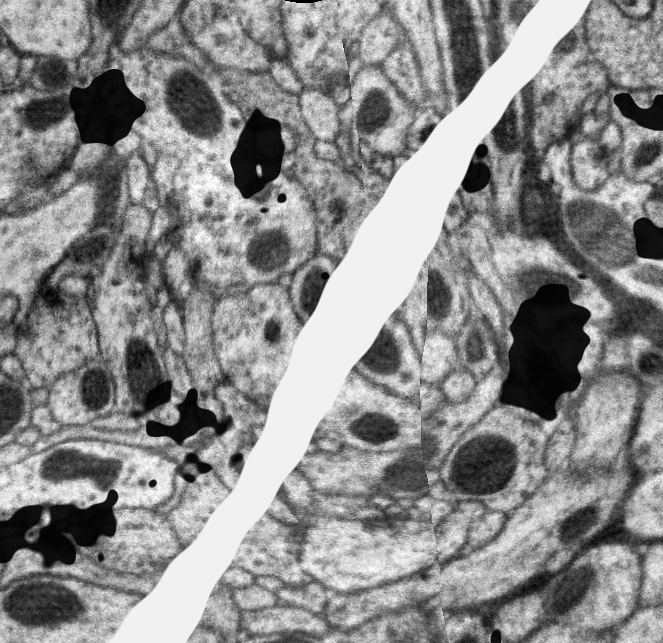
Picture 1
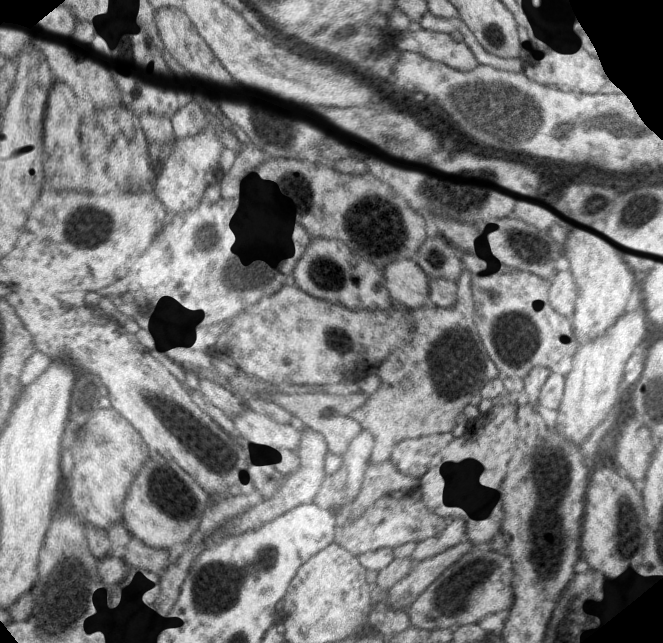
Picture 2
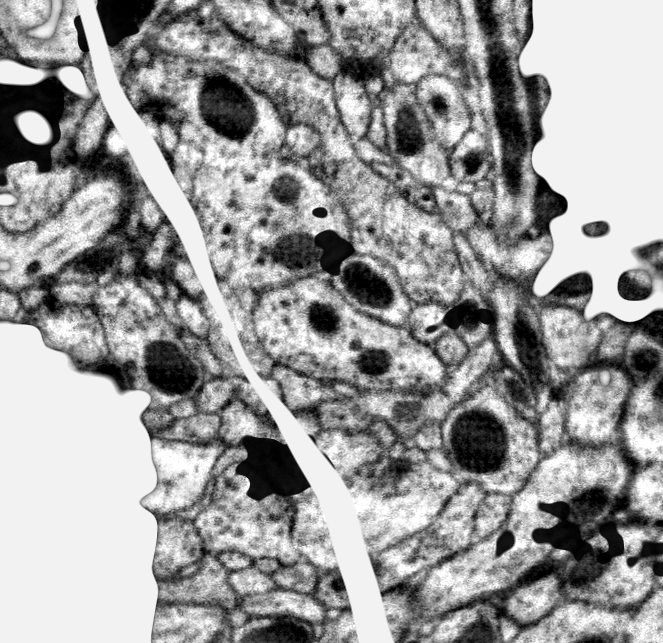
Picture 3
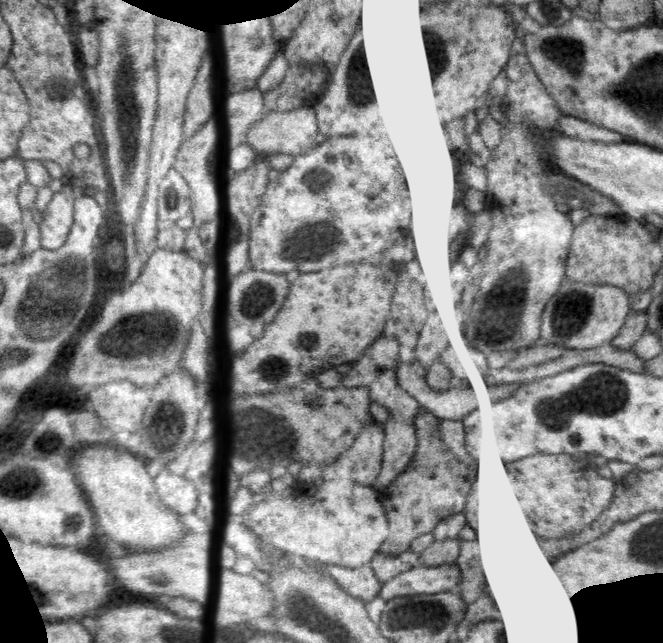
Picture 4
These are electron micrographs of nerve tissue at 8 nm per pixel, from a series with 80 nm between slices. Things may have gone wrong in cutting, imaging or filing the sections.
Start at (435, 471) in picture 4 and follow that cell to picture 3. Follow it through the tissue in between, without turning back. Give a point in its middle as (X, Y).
(247, 514)

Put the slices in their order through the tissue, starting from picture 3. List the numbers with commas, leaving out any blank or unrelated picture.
3, 1, 4, 2

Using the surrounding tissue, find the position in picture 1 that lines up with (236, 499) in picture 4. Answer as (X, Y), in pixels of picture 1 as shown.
(447, 493)

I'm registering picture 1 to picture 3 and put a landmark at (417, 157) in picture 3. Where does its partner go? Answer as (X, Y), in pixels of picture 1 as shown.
(381, 130)

